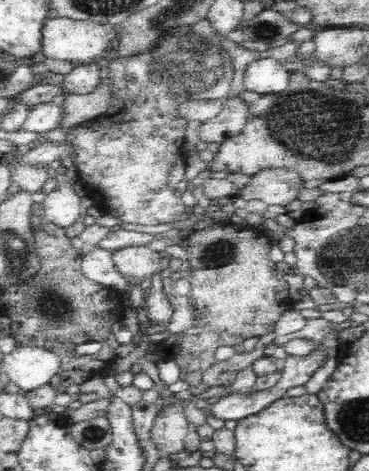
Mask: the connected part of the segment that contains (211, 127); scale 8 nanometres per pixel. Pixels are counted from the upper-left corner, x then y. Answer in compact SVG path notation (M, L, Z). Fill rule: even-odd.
M240 96L227 98L219 114L199 126L199 138L208 145L212 142L221 145L228 138L237 136L247 122L247 104Z

